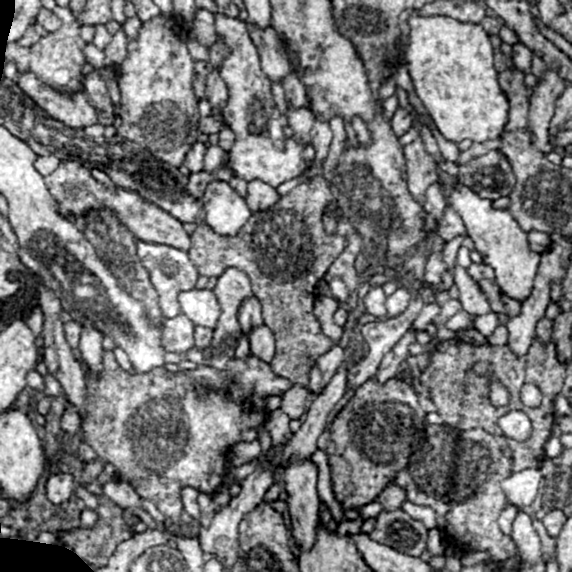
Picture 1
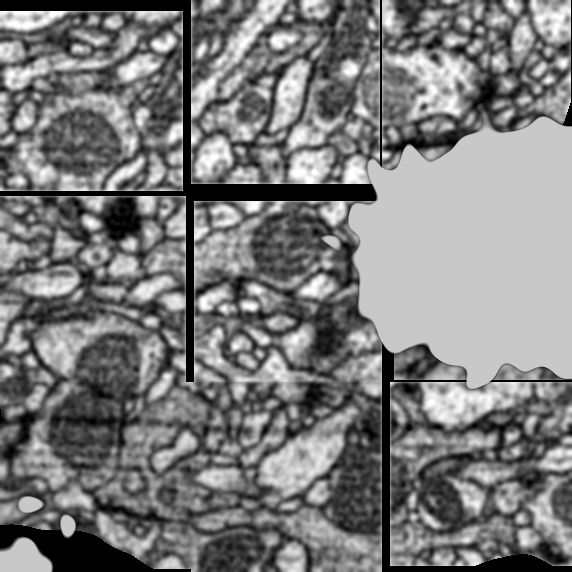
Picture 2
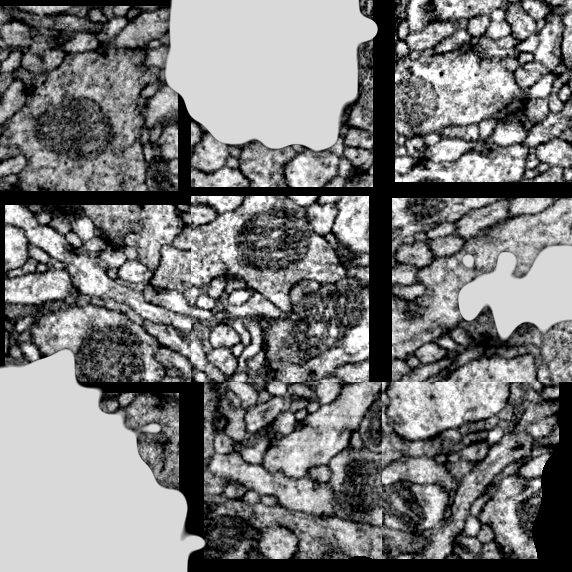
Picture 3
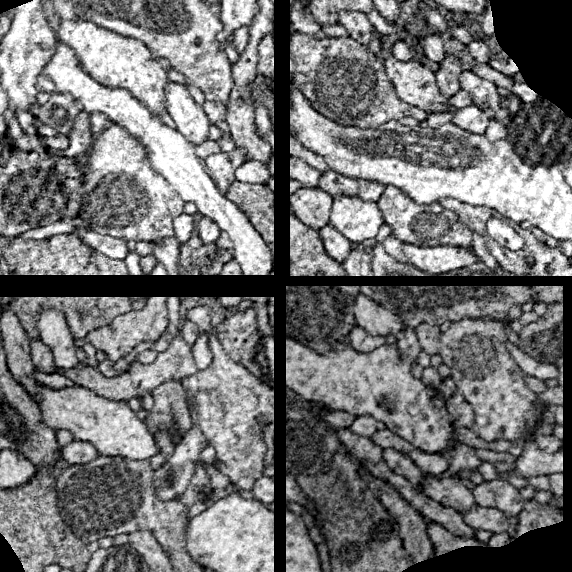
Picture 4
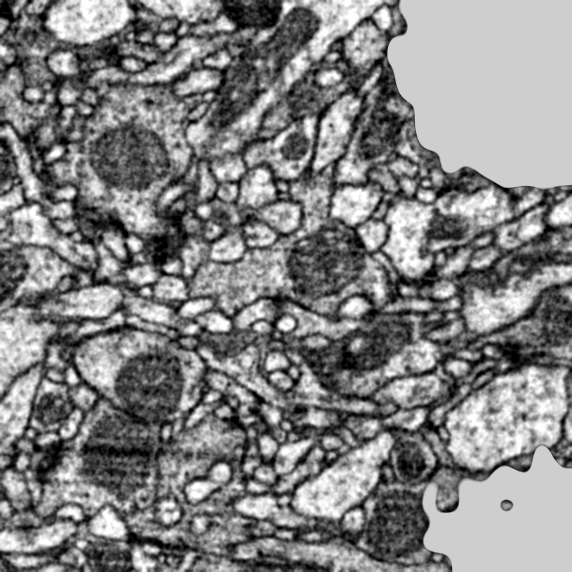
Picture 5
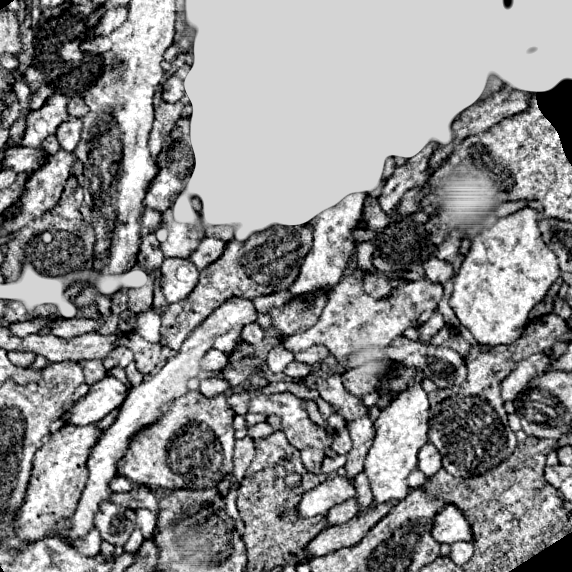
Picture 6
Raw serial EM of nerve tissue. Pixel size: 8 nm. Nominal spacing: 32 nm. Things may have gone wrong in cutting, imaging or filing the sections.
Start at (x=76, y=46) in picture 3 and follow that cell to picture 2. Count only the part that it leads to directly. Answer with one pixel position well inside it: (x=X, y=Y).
(x=77, y=49)

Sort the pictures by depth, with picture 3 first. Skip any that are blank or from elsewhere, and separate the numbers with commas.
3, 1, 5, 2, 6, 4

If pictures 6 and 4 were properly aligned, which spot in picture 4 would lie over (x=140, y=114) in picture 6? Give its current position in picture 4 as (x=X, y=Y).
(x=478, y=193)

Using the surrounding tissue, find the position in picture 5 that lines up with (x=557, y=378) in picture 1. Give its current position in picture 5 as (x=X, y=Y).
(x=219, y=548)

